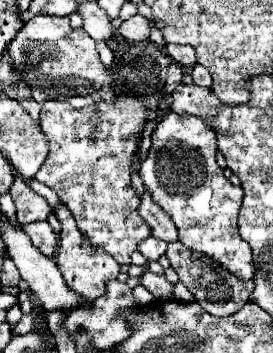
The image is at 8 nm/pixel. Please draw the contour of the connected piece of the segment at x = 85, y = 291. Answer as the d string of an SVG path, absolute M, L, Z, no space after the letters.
M58 202L54 214L62 226L56 254L54 254L54 262L58 264L68 288L72 288L80 296L84 296L86 302L96 300L98 296L104 296L104 284L118 276L120 264L112 256L108 256L106 252L96 252L96 248L92 248L92 244L88 244L88 238L76 228L76 222L72 220L72 214L68 212L64 202Z

